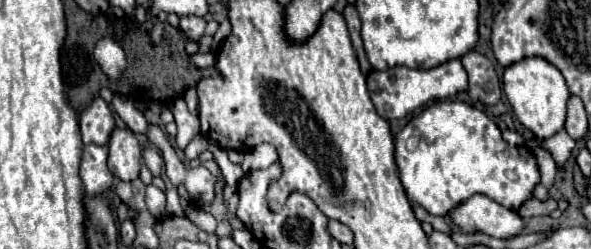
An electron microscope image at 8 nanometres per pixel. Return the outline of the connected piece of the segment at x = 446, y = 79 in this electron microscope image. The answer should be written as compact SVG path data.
M451 59L429 71L397 67L397 69L393 69L393 73L391 71L377 73L377 77L375 77L375 71L371 71L367 75L367 89L369 89L369 95L373 99L377 113L389 121L389 119L401 119L401 117L413 113L415 109L423 107L429 101L447 99L461 91L467 91L467 73L459 59Z

